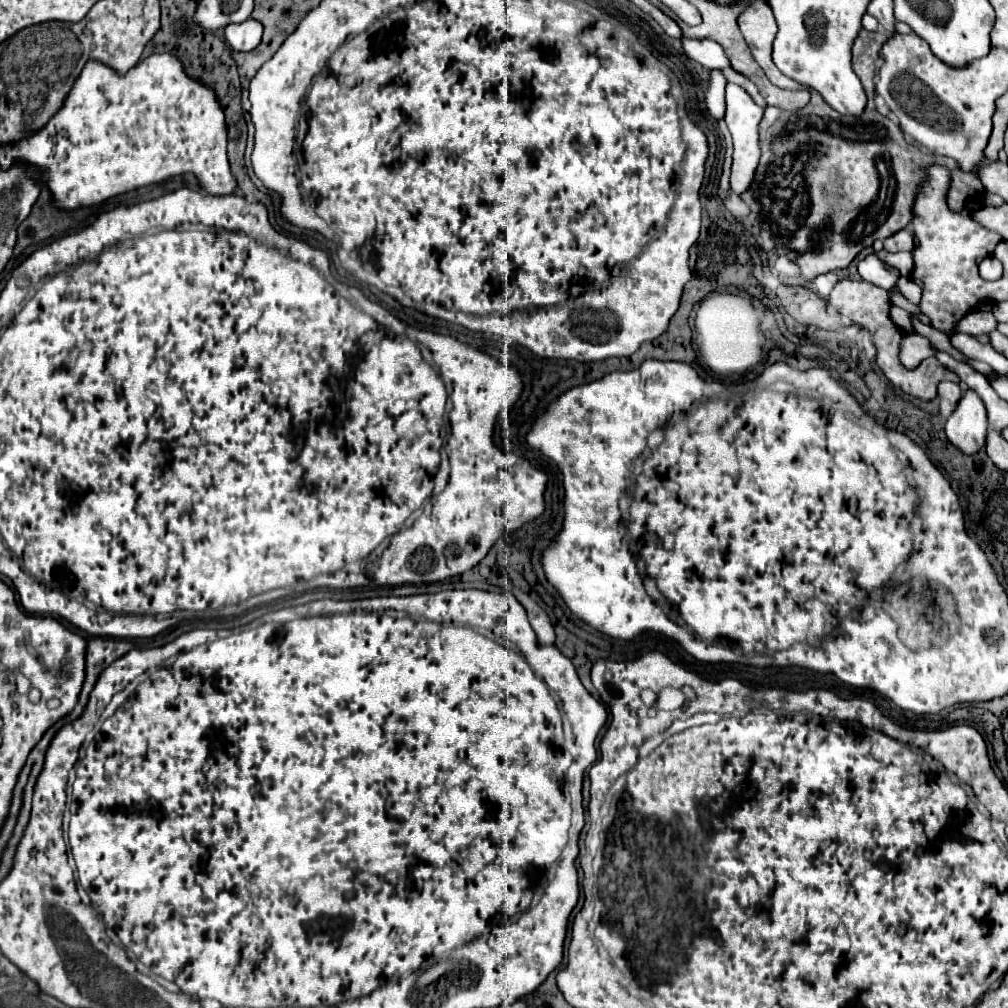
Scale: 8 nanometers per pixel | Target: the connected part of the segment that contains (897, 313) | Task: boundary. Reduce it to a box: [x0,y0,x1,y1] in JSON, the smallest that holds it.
[891,306,913,334]

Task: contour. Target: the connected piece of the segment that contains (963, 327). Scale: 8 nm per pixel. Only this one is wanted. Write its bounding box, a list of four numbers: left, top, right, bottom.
[954,310,997,336]

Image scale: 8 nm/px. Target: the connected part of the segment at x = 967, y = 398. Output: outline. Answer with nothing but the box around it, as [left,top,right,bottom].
[945,390,987,456]

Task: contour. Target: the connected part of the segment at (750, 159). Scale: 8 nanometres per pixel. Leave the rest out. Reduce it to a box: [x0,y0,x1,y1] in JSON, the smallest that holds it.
[725,84,763,194]

